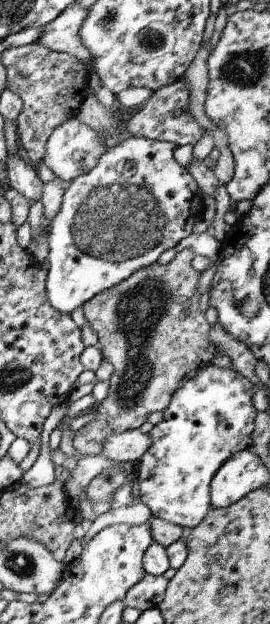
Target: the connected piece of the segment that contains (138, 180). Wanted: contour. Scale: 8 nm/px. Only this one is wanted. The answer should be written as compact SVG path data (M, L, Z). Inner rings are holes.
M124 135L119 142L107 148L107 151L99 158L96 166L91 171L71 181L71 185L69 185L69 188L63 194L59 213L51 220L49 227L45 229L49 260L49 269L46 275L46 292L51 305L57 311L64 314L71 314L76 307L83 306L86 301L89 301L97 294L119 285L119 283L126 280L133 272L154 264L163 251L175 247L179 241L188 238L192 234L194 223L198 219L201 219L202 211L204 210L203 193L199 189L196 179L188 172L188 169L181 166L175 160L173 151L177 147L178 145L173 142Z

